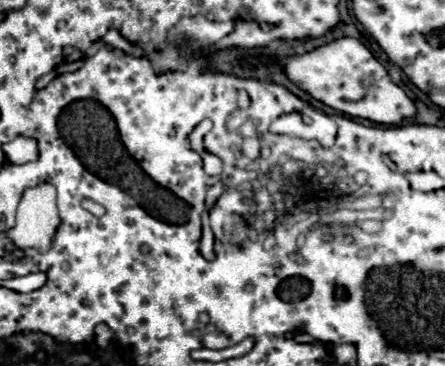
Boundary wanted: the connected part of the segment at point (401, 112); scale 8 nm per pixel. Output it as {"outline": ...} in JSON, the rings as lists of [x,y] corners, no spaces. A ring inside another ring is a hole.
{"outline":[[[332,41],[310,53],[280,59],[278,63],[290,81],[340,113],[362,117],[380,125],[398,125],[416,115],[414,101],[390,81],[382,63],[360,41]]]}

